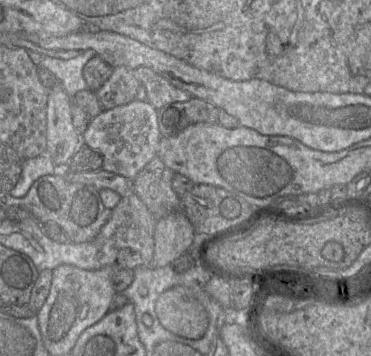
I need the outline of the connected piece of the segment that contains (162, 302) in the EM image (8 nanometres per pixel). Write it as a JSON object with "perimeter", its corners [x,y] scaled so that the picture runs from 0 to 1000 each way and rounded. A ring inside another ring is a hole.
{"perimeter":[[[469,803],[434,823],[418,874],[437,916],[485,947],[539,952],[563,913],[553,865],[493,803]]]}

